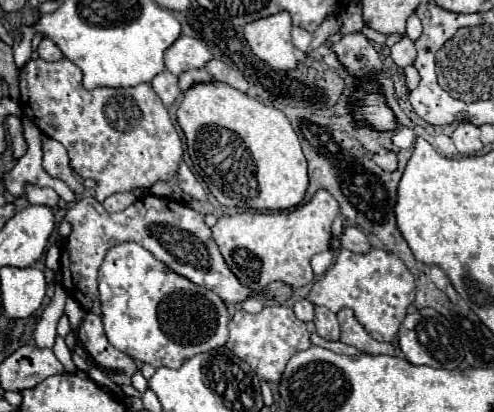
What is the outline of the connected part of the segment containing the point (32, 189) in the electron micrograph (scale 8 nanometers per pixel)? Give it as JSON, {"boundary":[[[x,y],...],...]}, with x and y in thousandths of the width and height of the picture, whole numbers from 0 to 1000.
{"boundary":[[[67,447],[51,451],[47,476],[59,485],[59,495],[91,495],[91,500],[103,500],[103,505],[111,505],[115,490],[119,490],[119,476],[111,471],[107,456],[79,456],[79,451],[67,451]]]}

